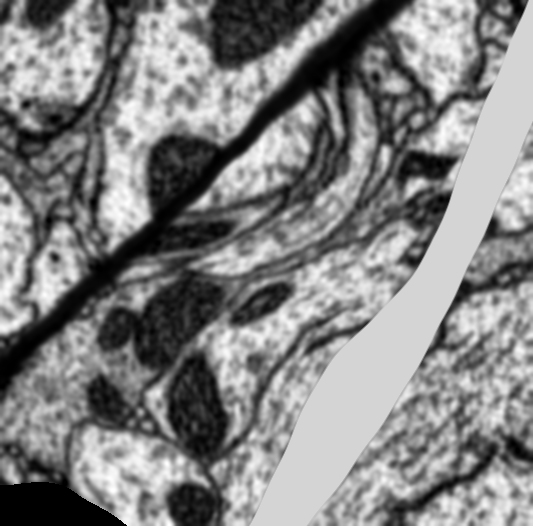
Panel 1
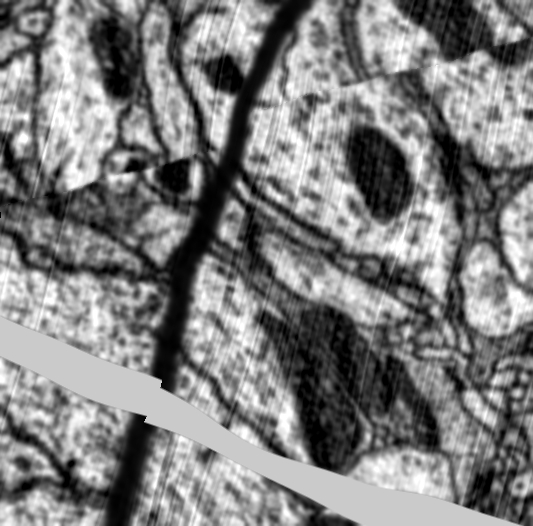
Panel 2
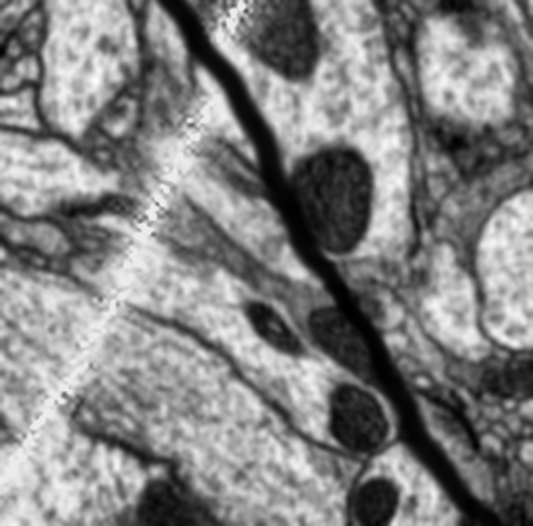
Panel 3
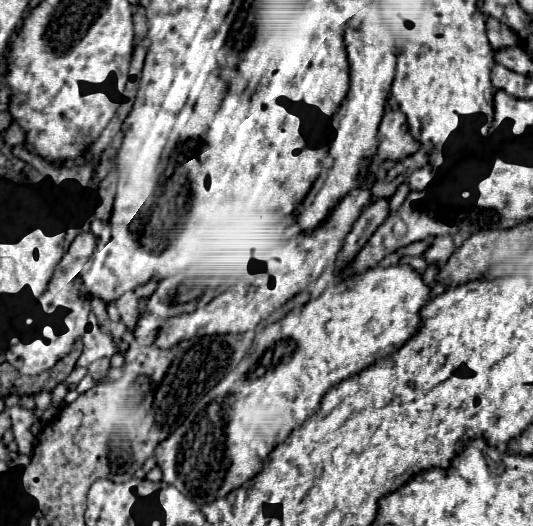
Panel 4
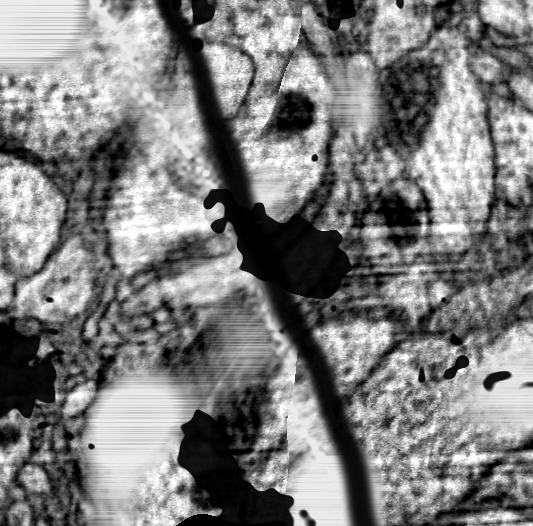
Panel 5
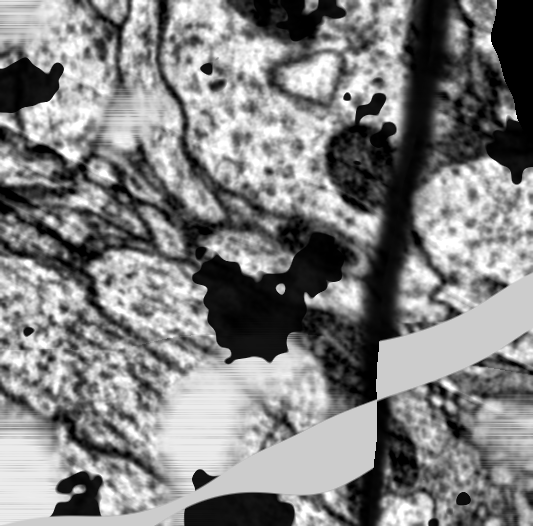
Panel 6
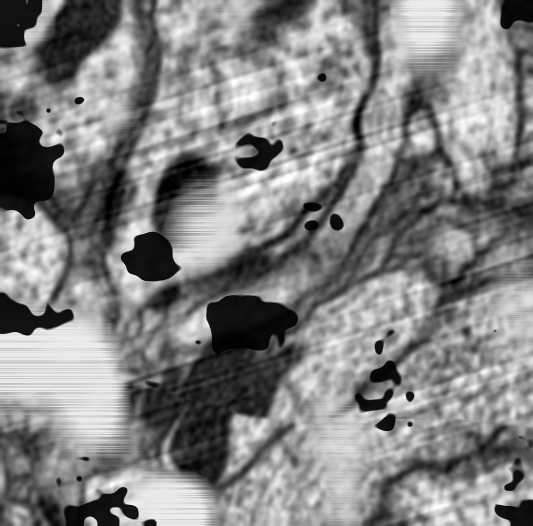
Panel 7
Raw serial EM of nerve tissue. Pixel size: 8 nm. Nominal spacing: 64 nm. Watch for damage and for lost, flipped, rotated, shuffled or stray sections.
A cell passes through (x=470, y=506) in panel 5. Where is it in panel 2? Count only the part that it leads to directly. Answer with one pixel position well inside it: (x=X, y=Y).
(x=17, y=461)

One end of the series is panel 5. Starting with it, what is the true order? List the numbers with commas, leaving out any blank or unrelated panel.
5, 2, 7, 6, 4, 1, 3

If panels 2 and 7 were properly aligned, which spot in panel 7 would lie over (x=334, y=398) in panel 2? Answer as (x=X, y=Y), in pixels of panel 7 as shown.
(x=194, y=419)

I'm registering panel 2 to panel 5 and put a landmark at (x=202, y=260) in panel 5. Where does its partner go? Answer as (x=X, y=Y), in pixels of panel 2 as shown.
(x=375, y=283)

